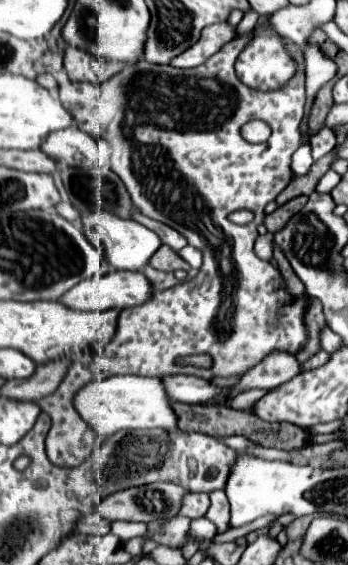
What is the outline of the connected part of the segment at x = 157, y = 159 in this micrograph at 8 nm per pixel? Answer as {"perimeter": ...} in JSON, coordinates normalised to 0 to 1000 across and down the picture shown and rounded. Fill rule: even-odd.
{"perimeter":[[[721,58],[675,65],[595,104],[595,112],[560,122],[503,122],[491,115],[445,115],[399,104],[399,112],[382,112],[284,150],[204,140],[170,147],[175,182],[221,211],[221,225],[279,246],[313,250],[319,299],[359,324],[388,366],[411,381],[509,405],[537,419],[543,434],[583,444],[583,473],[566,490],[445,519],[440,529],[411,540],[348,550],[336,589],[296,625],[296,664],[411,664],[457,671],[486,664],[560,664],[589,671],[664,667],[675,660],[710,660],[784,618],[853,625],[882,604],[882,582],[871,572],[871,550],[882,540],[876,522],[830,522],[802,476],[773,462],[750,462],[727,444],[727,430],[744,416],[739,402],[761,388],[761,363],[819,335],[842,310],[836,274],[865,257],[859,218],[876,179],[871,122],[802,161],[750,165],[716,158],[675,136],[670,122],[681,97],[716,69]],[[721,211],[773,218],[784,228],[779,246],[739,257],[693,246],[687,228]],[[675,370],[721,370],[733,388],[716,398],[675,398],[652,388]],[[578,625],[612,635],[601,653],[503,646],[503,632],[514,628]]]}

